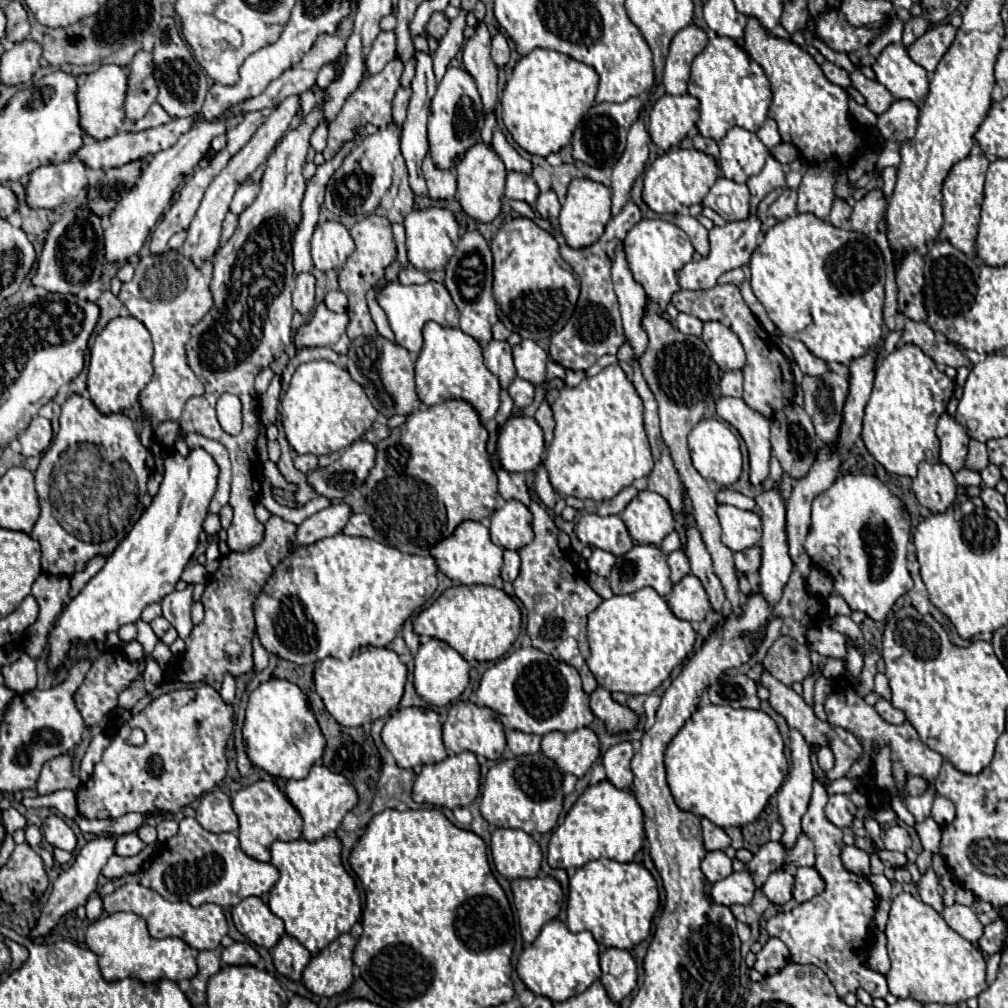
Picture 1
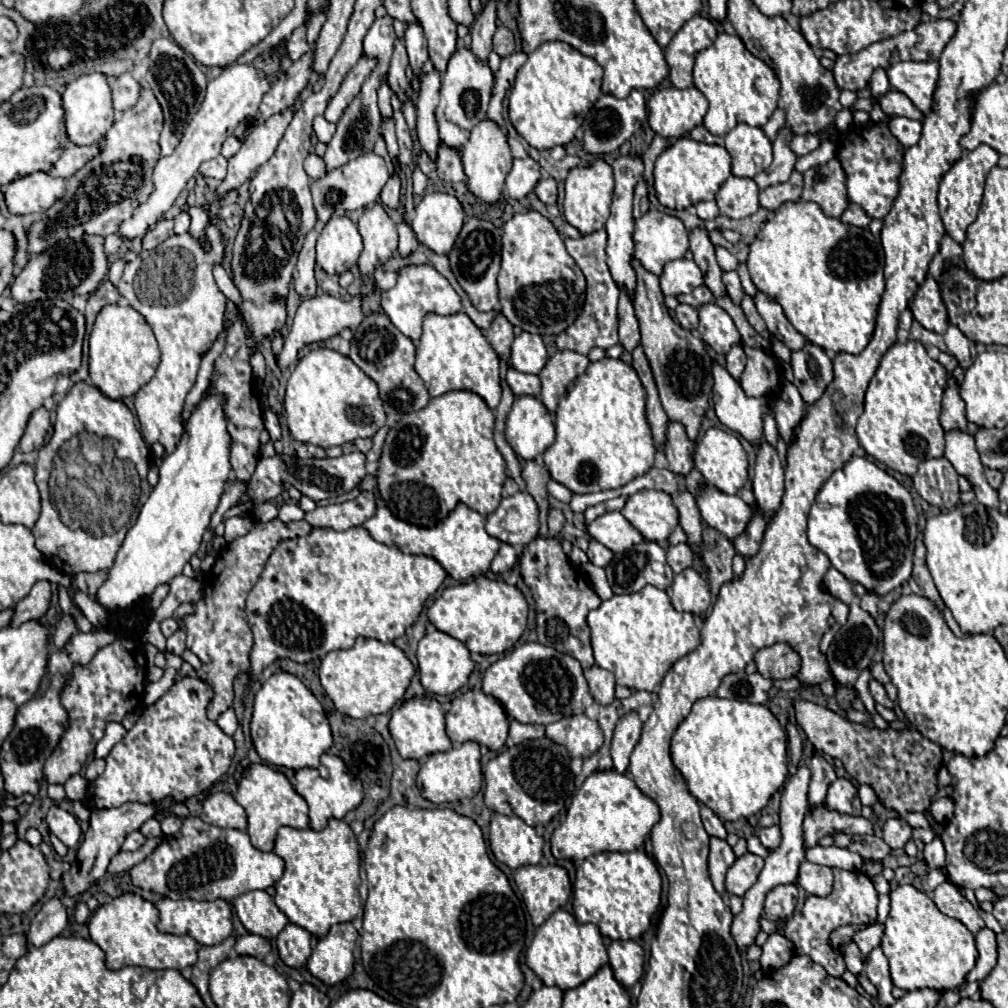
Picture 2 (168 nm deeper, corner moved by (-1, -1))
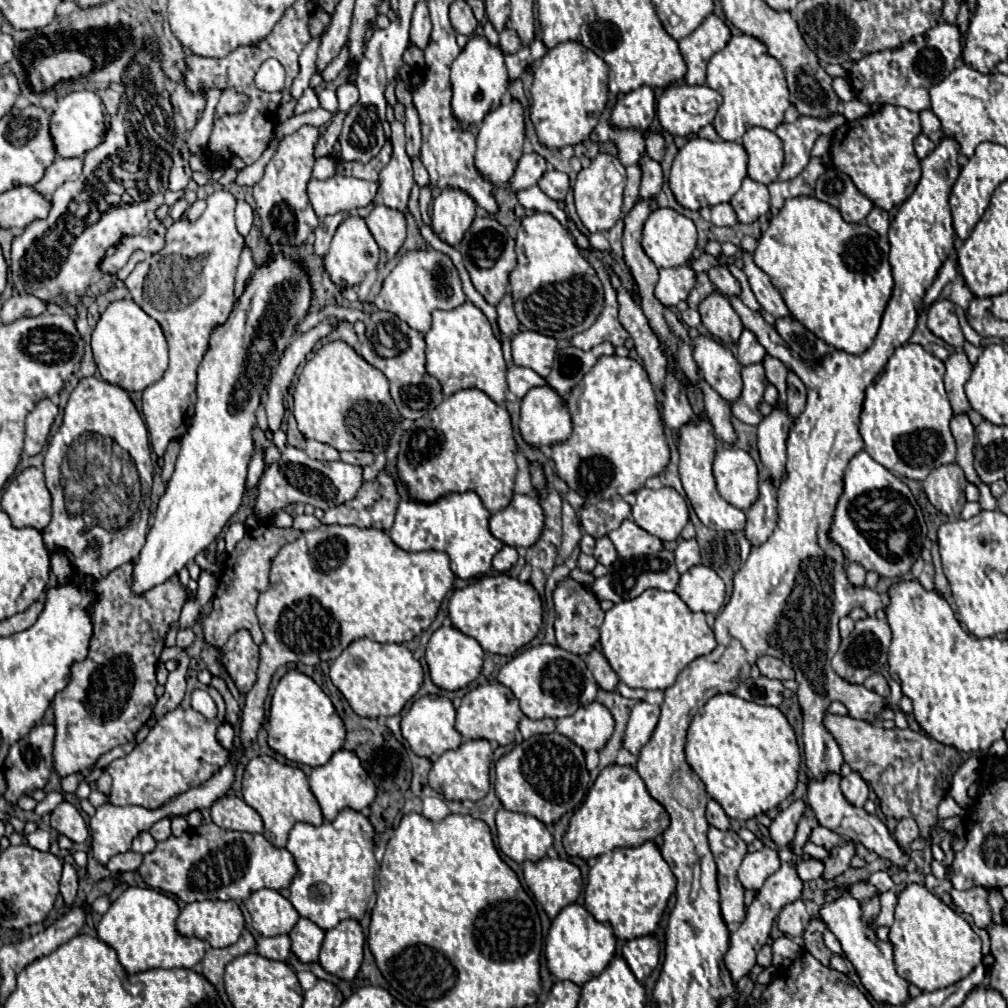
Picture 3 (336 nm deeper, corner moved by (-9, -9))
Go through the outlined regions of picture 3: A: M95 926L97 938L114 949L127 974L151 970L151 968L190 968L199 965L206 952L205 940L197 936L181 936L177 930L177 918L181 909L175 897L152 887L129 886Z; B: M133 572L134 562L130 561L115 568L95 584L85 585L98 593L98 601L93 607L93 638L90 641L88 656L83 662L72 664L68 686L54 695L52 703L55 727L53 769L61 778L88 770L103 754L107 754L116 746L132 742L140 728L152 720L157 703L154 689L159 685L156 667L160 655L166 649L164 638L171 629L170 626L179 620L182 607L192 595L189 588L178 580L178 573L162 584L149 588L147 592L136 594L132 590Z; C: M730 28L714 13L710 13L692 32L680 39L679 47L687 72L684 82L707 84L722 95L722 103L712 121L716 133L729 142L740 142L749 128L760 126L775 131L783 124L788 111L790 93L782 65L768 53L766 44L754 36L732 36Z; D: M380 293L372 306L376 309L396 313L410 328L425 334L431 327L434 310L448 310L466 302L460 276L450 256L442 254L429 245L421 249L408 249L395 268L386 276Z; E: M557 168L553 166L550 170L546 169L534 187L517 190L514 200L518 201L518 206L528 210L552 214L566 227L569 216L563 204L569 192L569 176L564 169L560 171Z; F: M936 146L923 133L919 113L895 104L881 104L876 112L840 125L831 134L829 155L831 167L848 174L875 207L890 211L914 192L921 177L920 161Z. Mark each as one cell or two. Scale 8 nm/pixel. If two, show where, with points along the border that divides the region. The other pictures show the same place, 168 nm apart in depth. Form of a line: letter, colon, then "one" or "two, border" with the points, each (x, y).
A: one
B: one
C: two, border (731, 35), (723, 48), (708, 60), (706, 65), (706, 83)
D: one
E: two, border (536, 186), (549, 196), (562, 204)
F: two, border (922, 133), (913, 141), (915, 153), (920, 160)

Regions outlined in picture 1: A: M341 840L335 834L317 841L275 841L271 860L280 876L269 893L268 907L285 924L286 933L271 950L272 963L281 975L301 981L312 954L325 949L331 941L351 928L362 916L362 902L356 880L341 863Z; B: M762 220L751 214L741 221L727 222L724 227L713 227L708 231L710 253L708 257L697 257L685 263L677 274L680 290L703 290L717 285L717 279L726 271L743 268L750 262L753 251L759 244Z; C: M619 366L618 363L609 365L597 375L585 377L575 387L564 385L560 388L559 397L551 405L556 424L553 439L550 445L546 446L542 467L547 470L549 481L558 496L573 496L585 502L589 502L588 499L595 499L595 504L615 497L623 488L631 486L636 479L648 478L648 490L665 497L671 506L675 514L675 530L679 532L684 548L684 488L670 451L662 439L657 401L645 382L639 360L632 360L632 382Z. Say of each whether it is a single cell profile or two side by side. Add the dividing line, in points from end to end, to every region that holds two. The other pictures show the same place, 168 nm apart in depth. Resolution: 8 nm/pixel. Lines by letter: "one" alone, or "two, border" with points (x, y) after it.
A: two, border (286, 933), (294, 936), (312, 953)
B: one
C: two, border (632, 382), (642, 402), (643, 428), (653, 459), (653, 466), (648, 472), (648, 477)

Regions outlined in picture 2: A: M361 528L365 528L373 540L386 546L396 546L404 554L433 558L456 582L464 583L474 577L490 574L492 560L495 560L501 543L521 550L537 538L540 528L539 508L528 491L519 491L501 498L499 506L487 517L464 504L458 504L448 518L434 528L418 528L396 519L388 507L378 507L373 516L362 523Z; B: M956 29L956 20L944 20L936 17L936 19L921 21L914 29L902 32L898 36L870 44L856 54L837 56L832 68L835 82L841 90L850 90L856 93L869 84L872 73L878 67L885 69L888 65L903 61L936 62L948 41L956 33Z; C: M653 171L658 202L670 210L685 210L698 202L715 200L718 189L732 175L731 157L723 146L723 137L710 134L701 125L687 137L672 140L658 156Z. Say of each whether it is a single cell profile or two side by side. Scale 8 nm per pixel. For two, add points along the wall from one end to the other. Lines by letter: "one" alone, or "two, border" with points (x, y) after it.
A: two, border (486, 517), (485, 530), (500, 543)
B: one
C: two, border (688, 136), (698, 141), (722, 145)

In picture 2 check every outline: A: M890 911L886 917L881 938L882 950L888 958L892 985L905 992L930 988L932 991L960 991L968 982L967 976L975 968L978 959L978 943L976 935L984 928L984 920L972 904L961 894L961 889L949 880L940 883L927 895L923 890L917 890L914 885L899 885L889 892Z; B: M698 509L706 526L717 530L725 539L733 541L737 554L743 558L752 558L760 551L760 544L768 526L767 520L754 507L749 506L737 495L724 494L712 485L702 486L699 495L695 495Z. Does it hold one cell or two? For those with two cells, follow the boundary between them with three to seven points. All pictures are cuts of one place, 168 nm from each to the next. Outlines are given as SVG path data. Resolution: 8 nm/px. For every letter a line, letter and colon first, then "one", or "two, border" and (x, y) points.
A: two, border (931, 895), (931, 900), (943, 913), (960, 921), (975, 936)
B: two, border (754, 508), (745, 530), (732, 540)

